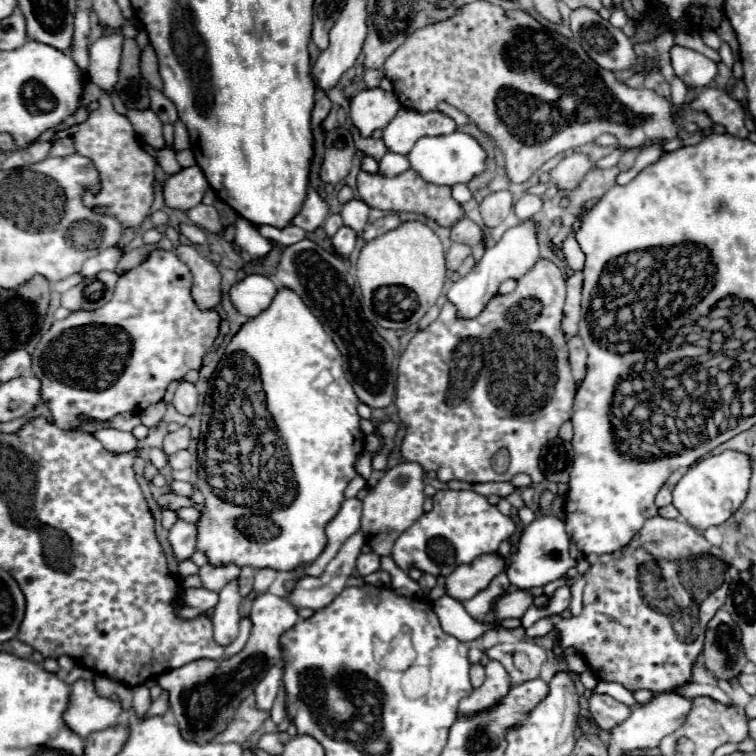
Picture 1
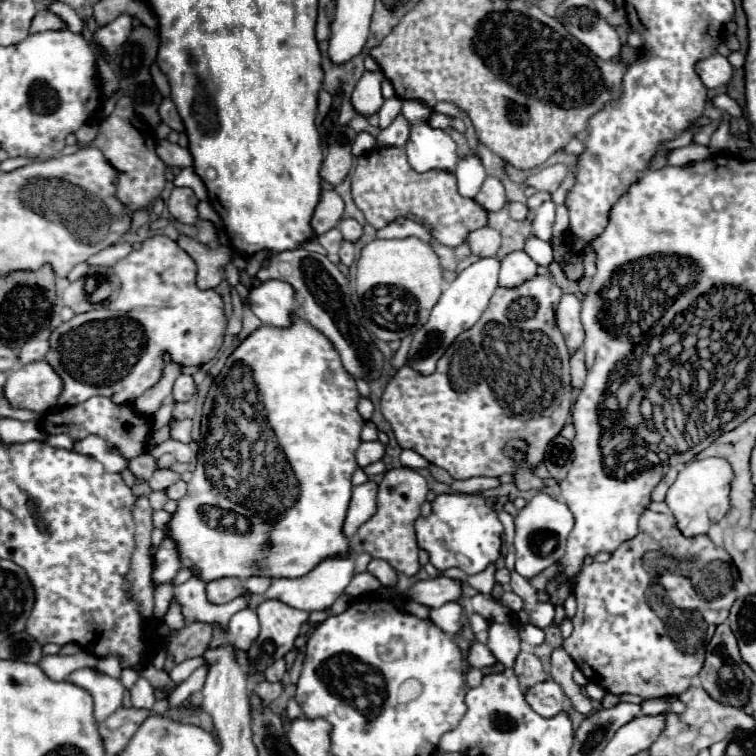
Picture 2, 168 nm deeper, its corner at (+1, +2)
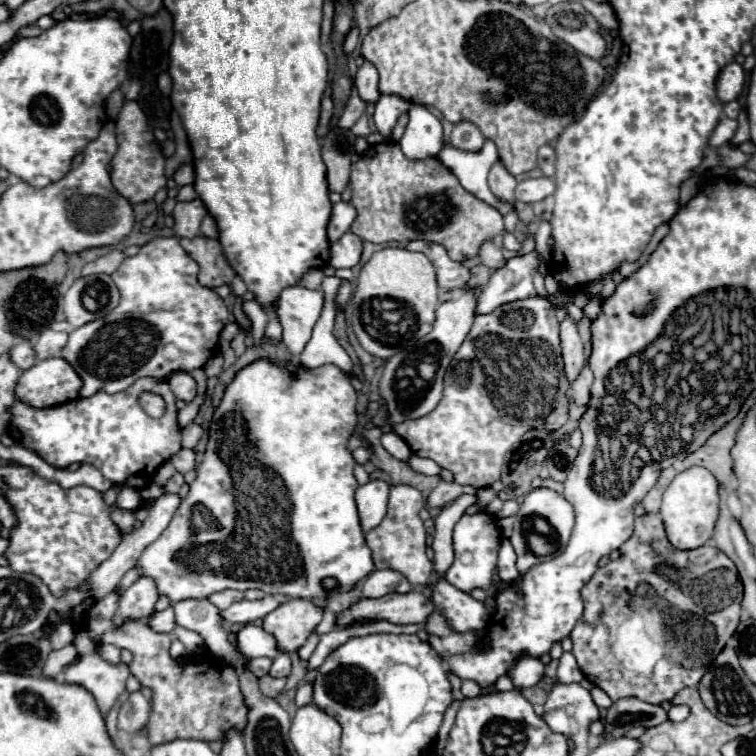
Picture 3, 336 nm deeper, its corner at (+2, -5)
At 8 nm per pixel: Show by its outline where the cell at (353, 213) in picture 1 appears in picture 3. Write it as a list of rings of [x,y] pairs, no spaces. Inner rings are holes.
[[[346,232],[346,236],[342,236],[338,242],[330,246],[332,268],[354,268],[360,262],[360,256],[362,256],[362,240],[352,232]]]

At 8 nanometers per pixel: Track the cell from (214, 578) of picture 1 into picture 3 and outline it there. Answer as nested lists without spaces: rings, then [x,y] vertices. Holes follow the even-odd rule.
[[[222,590],[222,592],[214,592],[208,600],[218,608],[228,608],[230,604],[240,602],[242,598],[244,598],[244,594],[238,590]]]

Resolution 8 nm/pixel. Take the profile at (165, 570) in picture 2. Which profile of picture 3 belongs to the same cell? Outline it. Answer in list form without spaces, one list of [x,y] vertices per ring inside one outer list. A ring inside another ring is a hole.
[[[138,578],[122,596],[118,610],[112,618],[116,626],[122,626],[128,620],[146,620],[152,614],[152,608],[158,600],[158,592],[154,592],[154,580]]]

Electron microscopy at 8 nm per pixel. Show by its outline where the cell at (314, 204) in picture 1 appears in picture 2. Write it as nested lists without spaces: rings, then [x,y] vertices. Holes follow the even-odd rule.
[[[321,191],[321,199],[313,211],[311,227],[317,235],[335,227],[343,213],[343,199],[335,191]]]

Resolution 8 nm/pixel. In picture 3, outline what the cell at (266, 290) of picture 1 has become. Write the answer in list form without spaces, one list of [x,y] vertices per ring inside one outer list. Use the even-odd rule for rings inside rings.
[[[290,286],[282,290],[274,314],[278,316],[284,328],[284,344],[290,350],[290,354],[300,356],[308,340],[312,338],[312,328],[318,322],[322,308],[322,290],[308,290],[302,286]]]

